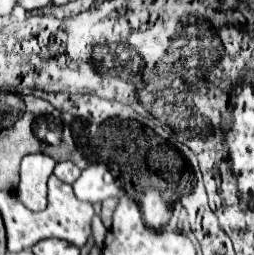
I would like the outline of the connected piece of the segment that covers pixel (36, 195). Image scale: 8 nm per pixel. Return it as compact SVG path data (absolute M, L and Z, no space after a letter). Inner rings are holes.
M42 152L28 154L22 160L18 196L20 196L22 204L26 204L34 212L44 210L46 204L48 204L48 200L46 200L46 180L52 174L54 166L56 166L56 162Z

